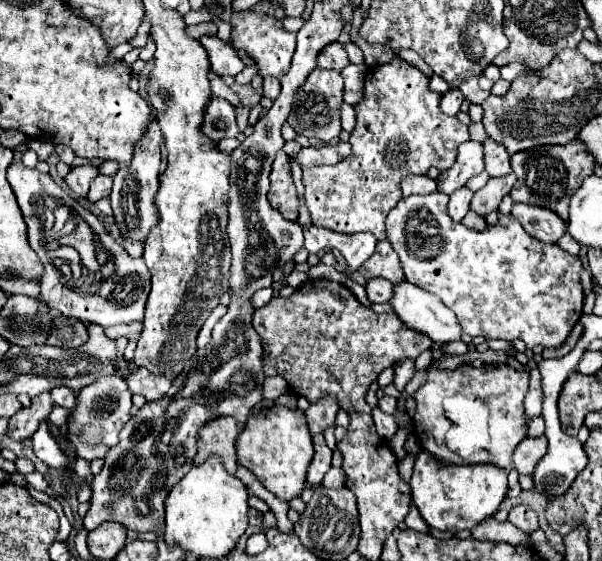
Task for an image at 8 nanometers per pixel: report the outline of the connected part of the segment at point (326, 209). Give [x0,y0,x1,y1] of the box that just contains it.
[303,56,469,240]

